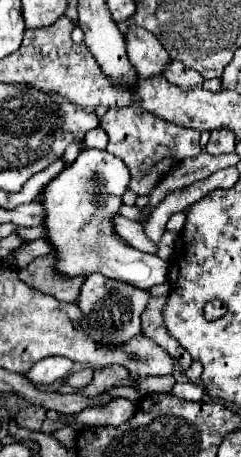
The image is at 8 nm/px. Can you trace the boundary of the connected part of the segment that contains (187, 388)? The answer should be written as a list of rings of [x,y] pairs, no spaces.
[[[177,382],[177,384],[173,386],[171,394],[177,396],[177,398],[183,398],[183,400],[193,400],[193,402],[197,402],[197,400],[203,398],[205,390],[203,390],[201,384],[195,384],[195,382],[185,382],[185,384]]]

